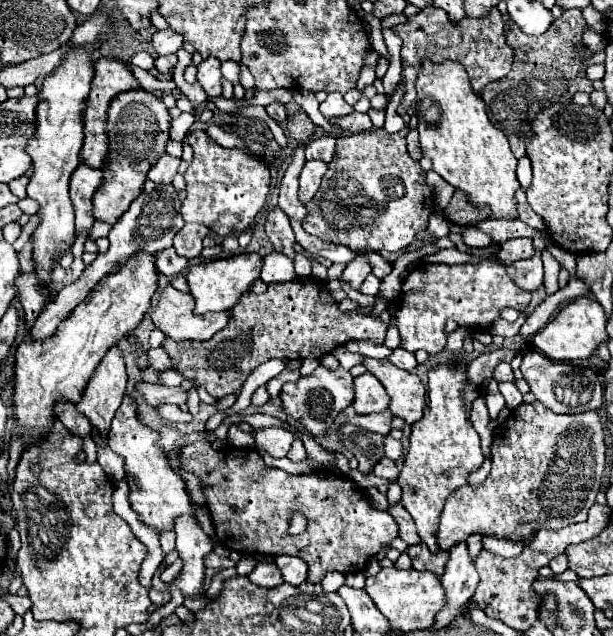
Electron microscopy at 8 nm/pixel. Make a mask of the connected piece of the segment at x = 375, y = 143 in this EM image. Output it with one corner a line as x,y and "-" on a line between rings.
384,128
358,132
336,138
336,156
332,158
328,172
322,180
316,196
306,204
306,218
302,222
308,234
322,240
348,246
352,250
368,248
376,252
398,252
414,244
416,234
428,226
428,218
434,212
434,198
426,184
426,172
414,162
406,150
408,128
396,134
388,134

